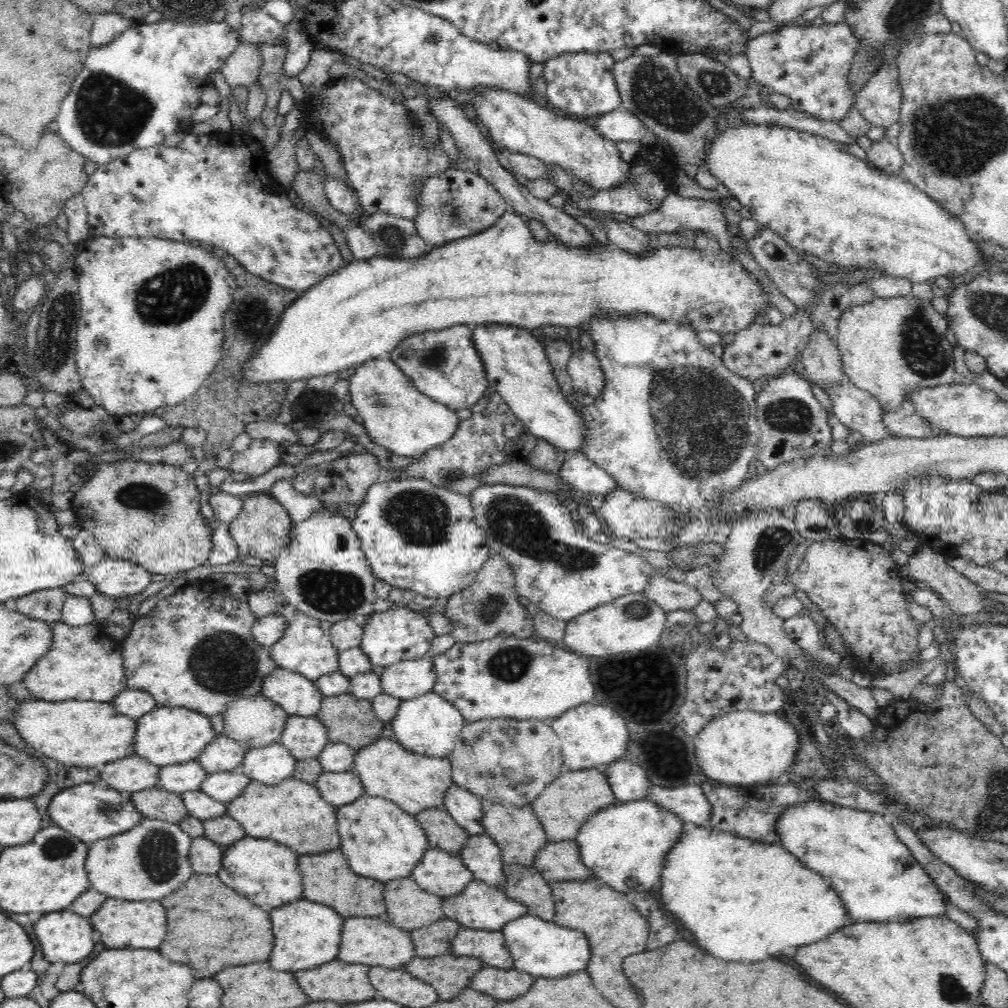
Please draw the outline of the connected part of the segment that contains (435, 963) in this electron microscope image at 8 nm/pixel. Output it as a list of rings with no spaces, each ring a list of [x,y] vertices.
[[[448,954],[436,958],[414,958],[406,968],[438,990],[440,1000],[454,1000],[471,986],[473,978],[486,968],[478,958],[455,957]]]

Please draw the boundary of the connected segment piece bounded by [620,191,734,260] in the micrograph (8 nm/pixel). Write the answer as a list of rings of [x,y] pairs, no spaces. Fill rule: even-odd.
[[[671,191],[668,192],[663,199],[661,209],[658,212],[620,218],[620,221],[628,223],[628,225],[634,227],[634,229],[645,235],[659,235],[664,234],[664,232],[673,234],[680,226],[705,227],[705,230],[713,231],[713,236],[717,238],[722,253],[733,260],[732,255],[734,254],[734,250],[732,249],[732,242],[730,242],[731,237],[726,231],[728,223],[724,217],[724,213],[722,213],[721,202],[716,203],[705,201],[704,199],[684,198],[683,196],[678,196],[678,194]]]

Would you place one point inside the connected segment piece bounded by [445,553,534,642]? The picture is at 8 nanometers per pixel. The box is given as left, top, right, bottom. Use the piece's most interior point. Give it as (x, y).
(489, 607)

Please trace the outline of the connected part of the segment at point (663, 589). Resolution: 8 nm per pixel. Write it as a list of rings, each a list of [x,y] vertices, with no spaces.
[[[662,576],[654,577],[645,596],[653,599],[666,612],[677,610],[694,613],[694,608],[704,601],[696,588]]]

